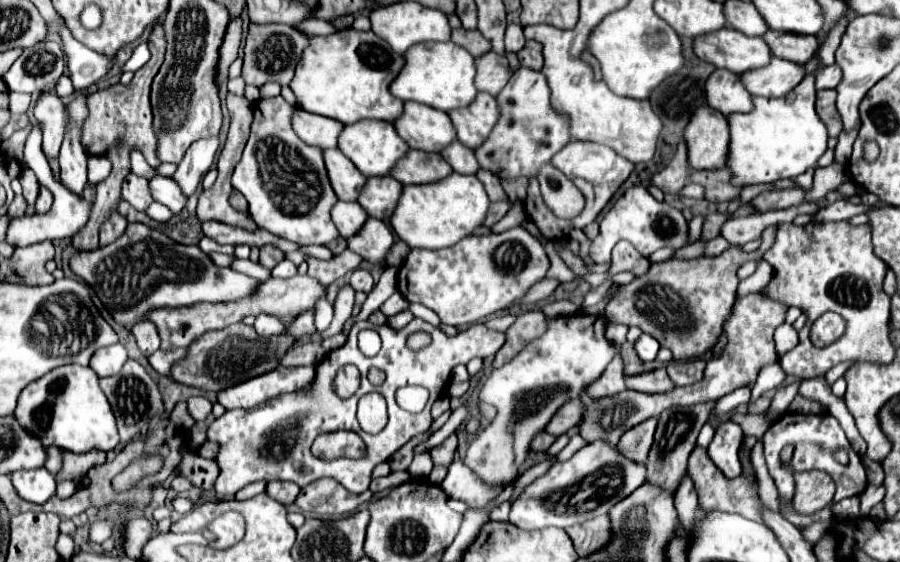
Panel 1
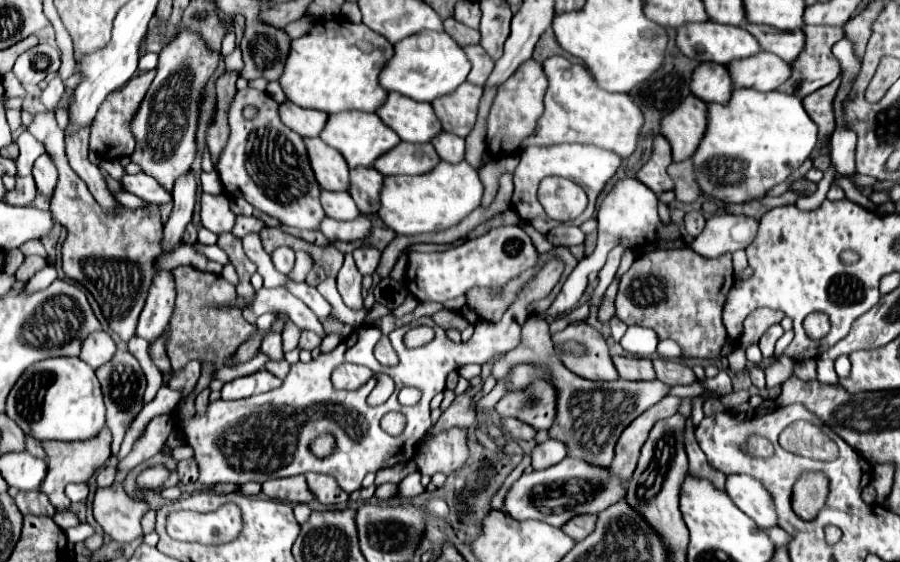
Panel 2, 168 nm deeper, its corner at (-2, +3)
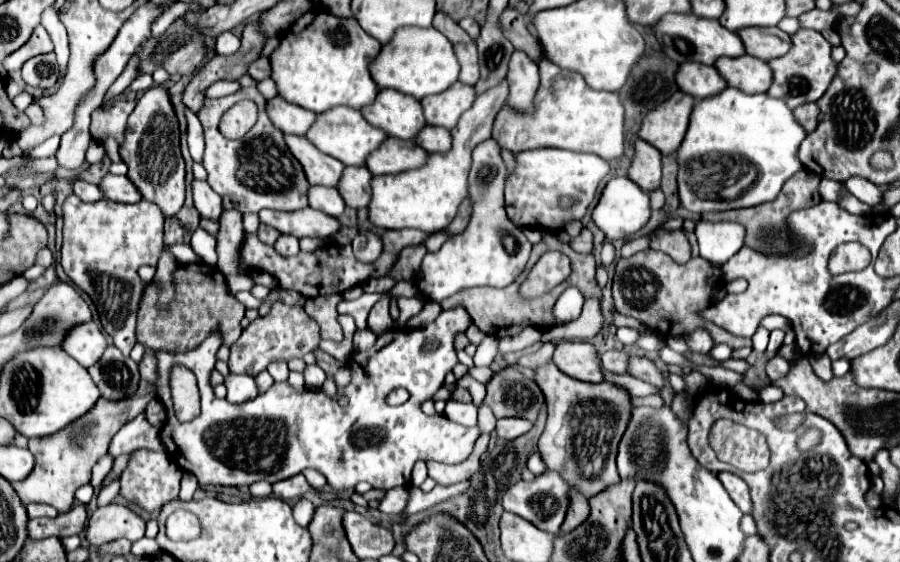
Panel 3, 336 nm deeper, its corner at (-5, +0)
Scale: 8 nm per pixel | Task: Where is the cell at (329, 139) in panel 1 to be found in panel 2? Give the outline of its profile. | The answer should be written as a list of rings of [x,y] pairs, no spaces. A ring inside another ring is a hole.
[[[291,101],[279,105],[281,121],[301,137],[319,137],[321,129],[327,123],[327,113],[315,109],[303,109]]]

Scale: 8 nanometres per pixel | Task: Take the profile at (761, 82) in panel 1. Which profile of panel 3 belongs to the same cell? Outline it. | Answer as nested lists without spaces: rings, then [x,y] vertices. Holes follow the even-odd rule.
[[[744,54],[740,58],[720,58],[716,62],[720,74],[724,74],[728,86],[744,90],[746,94],[768,92],[774,80],[774,72],[766,60]]]

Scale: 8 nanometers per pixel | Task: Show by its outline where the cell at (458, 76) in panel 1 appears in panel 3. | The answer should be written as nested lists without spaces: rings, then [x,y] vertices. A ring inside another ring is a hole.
[[[412,26],[412,30],[398,30],[396,38],[392,38],[392,42],[382,46],[370,70],[372,80],[378,84],[378,88],[394,88],[402,94],[422,100],[426,96],[440,94],[448,90],[454,82],[458,82],[460,62],[454,54],[452,42],[444,38],[442,32],[438,32],[436,28],[416,30]]]

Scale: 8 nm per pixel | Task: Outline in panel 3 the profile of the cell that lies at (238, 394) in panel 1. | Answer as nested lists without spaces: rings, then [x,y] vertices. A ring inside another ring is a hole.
[[[230,374],[224,380],[224,384],[228,388],[228,396],[226,396],[228,402],[242,404],[242,402],[254,400],[258,396],[258,386],[256,386],[256,380],[252,376],[236,376],[236,374]]]

